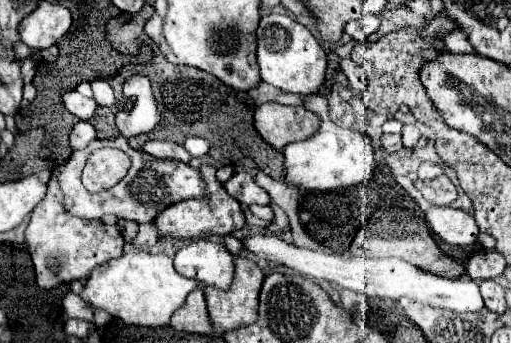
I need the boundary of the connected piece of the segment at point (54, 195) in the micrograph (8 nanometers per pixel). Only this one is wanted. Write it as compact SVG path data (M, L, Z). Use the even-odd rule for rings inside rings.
M63 163L55 167L53 177L47 183L47 195L33 209L31 221L25 229L27 247L35 265L39 289L51 289L61 283L71 283L75 279L89 279L95 267L123 255L123 237L115 225L103 225L101 221L85 221L63 211L61 189L57 187L57 171L61 167Z

